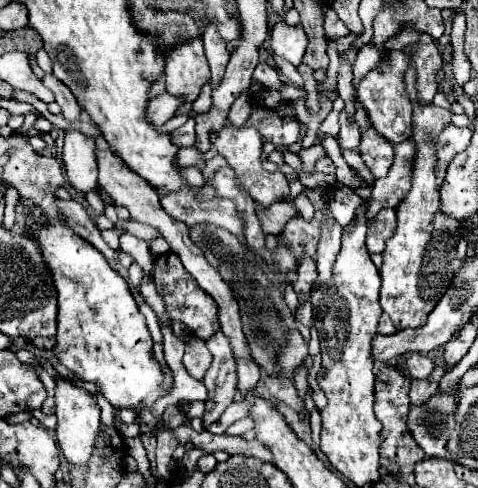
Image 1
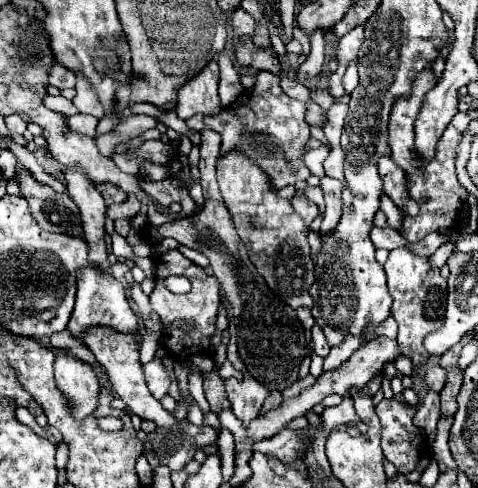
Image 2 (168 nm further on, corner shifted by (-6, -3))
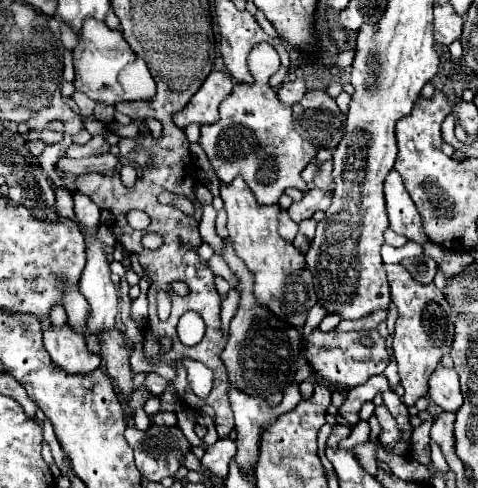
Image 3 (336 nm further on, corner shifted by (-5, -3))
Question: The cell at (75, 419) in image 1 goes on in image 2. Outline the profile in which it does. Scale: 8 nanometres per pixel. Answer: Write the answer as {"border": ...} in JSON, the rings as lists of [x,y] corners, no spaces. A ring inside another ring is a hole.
{"border":[[[57,354],[53,366],[57,386],[71,402],[73,418],[87,418],[97,408],[99,396],[99,380],[93,366],[69,354]]]}

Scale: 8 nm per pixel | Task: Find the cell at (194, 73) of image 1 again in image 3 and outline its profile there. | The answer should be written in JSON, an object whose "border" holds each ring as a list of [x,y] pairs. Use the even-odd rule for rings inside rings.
{"border":[[[214,70],[198,88],[198,92],[190,98],[184,110],[174,114],[174,122],[178,128],[186,128],[188,124],[214,124],[218,122],[218,106],[222,100],[230,96],[234,88],[232,78],[226,72]]]}

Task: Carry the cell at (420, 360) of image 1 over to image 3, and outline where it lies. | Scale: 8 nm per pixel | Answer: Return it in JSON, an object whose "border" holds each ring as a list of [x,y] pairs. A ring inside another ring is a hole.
{"border":[[[438,366],[430,376],[430,398],[442,408],[456,412],[462,404],[458,374],[454,368]]]}

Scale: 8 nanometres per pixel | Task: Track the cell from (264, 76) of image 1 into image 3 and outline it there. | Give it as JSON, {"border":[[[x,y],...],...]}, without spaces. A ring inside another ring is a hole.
{"border":[[[308,90],[304,98],[294,104],[294,128],[302,138],[310,140],[316,148],[334,150],[342,138],[344,122],[346,122],[346,114],[338,110],[336,102],[324,90]]]}

